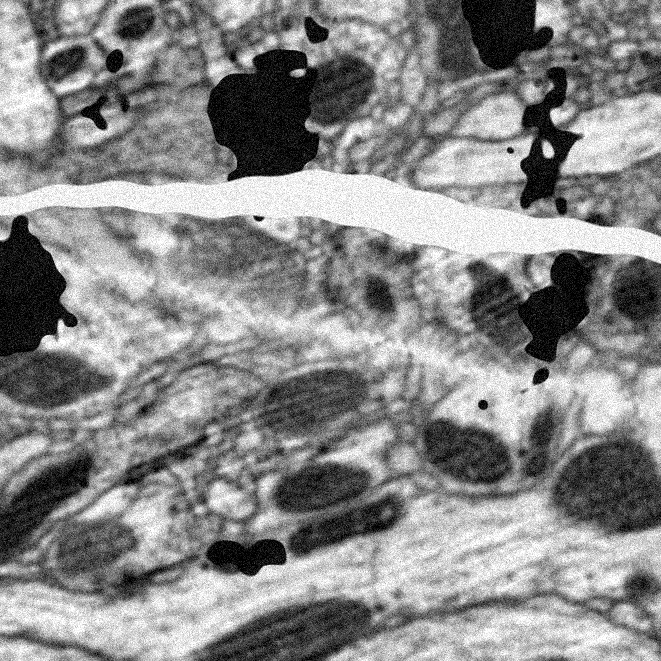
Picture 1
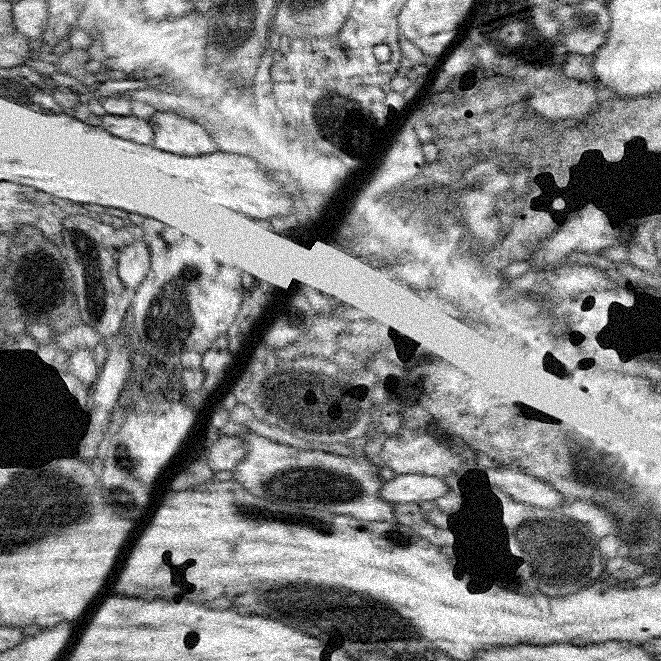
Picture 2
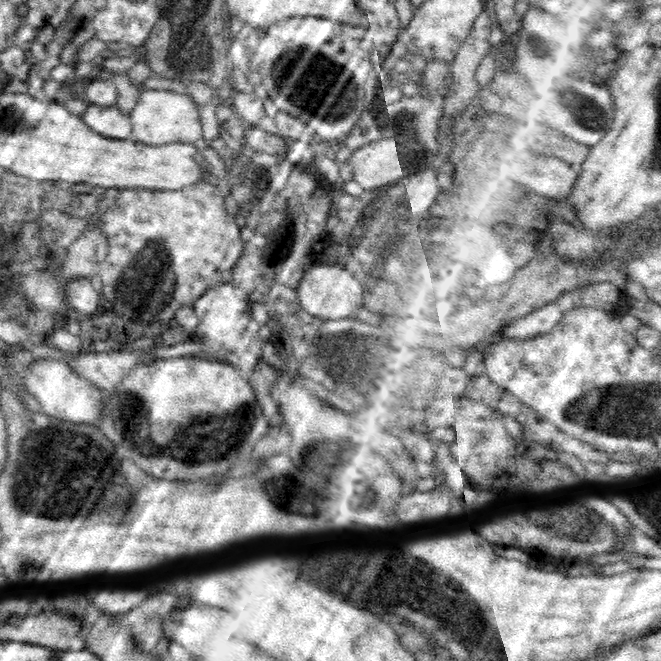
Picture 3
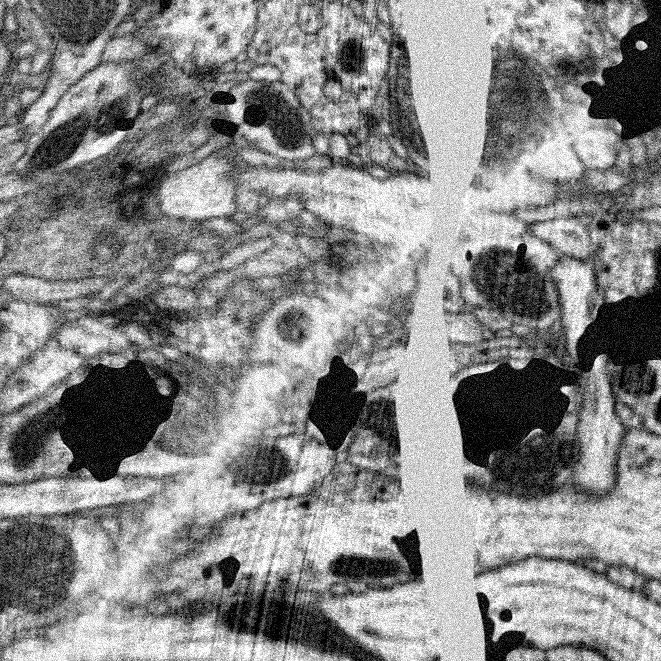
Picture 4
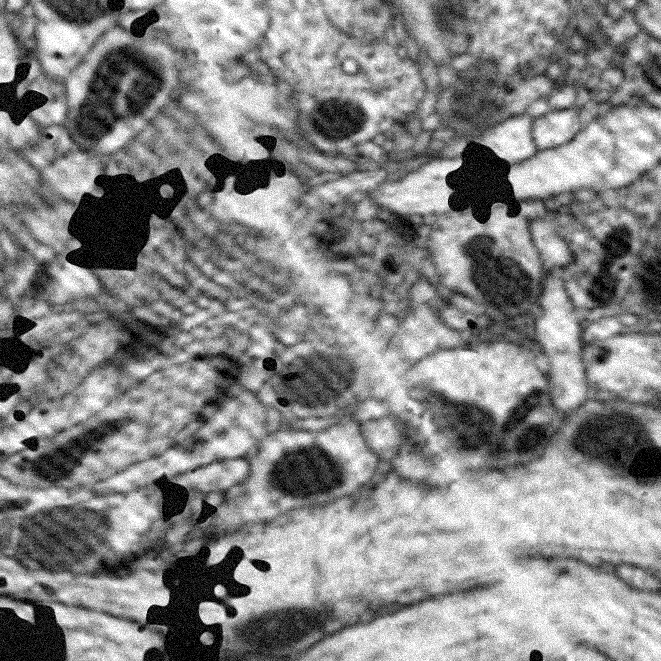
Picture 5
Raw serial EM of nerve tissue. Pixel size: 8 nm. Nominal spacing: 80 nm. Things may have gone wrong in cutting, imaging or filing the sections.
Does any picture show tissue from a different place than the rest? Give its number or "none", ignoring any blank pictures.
none

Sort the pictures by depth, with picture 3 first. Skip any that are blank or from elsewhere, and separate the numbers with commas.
3, 1, 2, 5, 4

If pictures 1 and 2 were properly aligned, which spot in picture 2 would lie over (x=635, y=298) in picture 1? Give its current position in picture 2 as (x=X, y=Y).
(x=44, y=287)

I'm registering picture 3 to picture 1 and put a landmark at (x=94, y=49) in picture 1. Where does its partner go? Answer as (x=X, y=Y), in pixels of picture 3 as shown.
(x=561, y=98)

